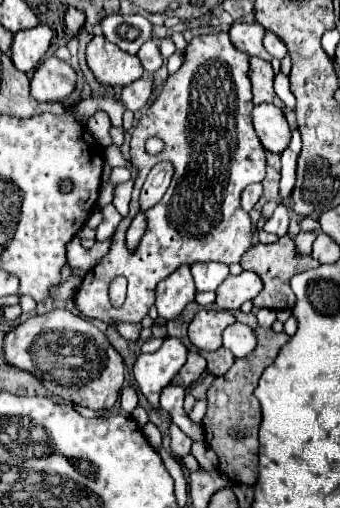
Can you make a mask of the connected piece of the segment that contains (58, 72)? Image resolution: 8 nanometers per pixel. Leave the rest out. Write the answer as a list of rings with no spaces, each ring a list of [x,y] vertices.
[[[51,56],[37,66],[31,78],[31,96],[41,102],[61,102],[73,92],[75,82],[75,70],[67,62]]]

